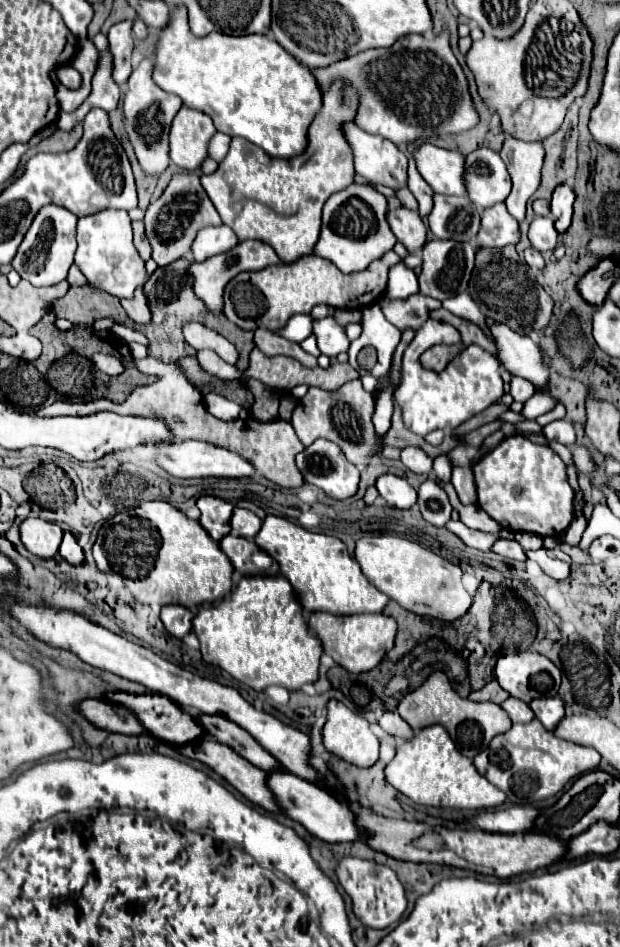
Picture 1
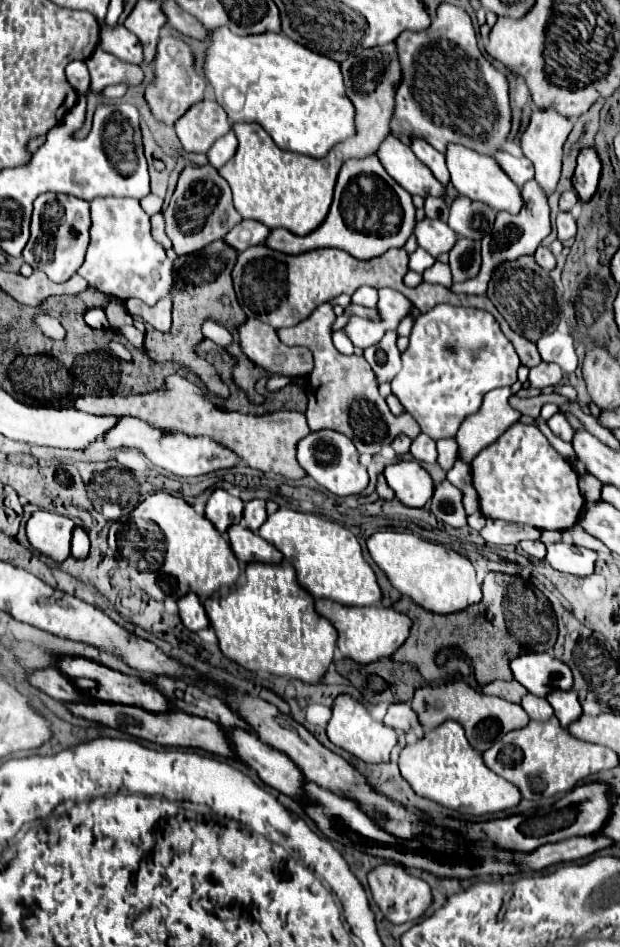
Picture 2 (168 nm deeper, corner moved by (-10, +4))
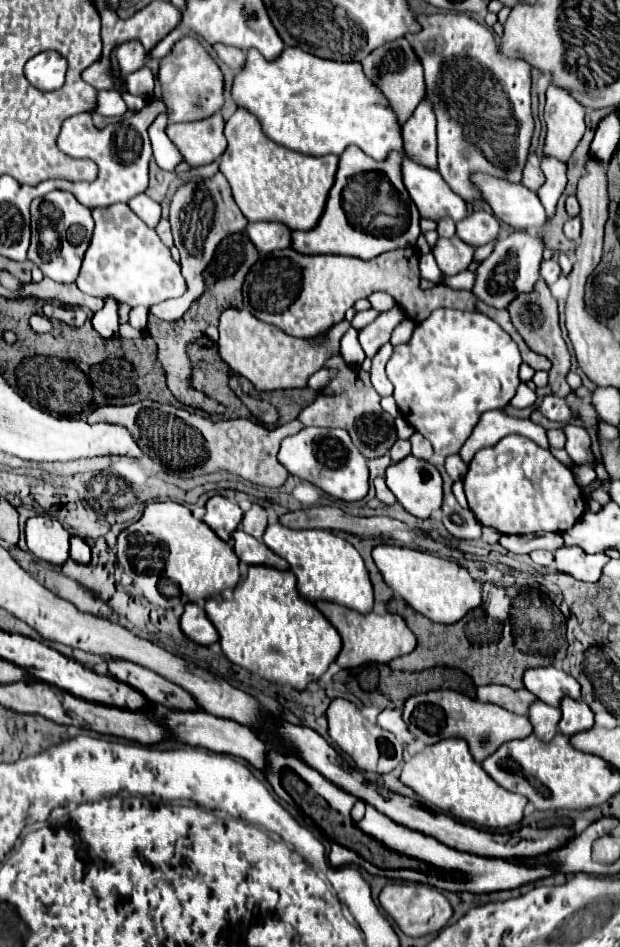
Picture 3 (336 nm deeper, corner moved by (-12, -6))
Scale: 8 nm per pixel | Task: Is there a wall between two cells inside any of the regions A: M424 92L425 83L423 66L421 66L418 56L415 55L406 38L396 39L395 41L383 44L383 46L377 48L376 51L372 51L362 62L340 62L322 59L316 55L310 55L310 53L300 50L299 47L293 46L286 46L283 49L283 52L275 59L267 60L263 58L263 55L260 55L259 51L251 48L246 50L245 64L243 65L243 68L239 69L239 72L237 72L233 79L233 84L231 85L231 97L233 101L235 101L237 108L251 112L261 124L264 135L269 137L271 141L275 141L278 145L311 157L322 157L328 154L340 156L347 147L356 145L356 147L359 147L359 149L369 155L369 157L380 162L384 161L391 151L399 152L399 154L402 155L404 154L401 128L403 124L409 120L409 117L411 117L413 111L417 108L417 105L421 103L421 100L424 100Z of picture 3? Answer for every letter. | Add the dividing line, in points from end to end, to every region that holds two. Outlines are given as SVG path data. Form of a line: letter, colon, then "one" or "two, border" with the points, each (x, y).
A: two, border (360, 62), (362, 72), (381, 92), (400, 128)

